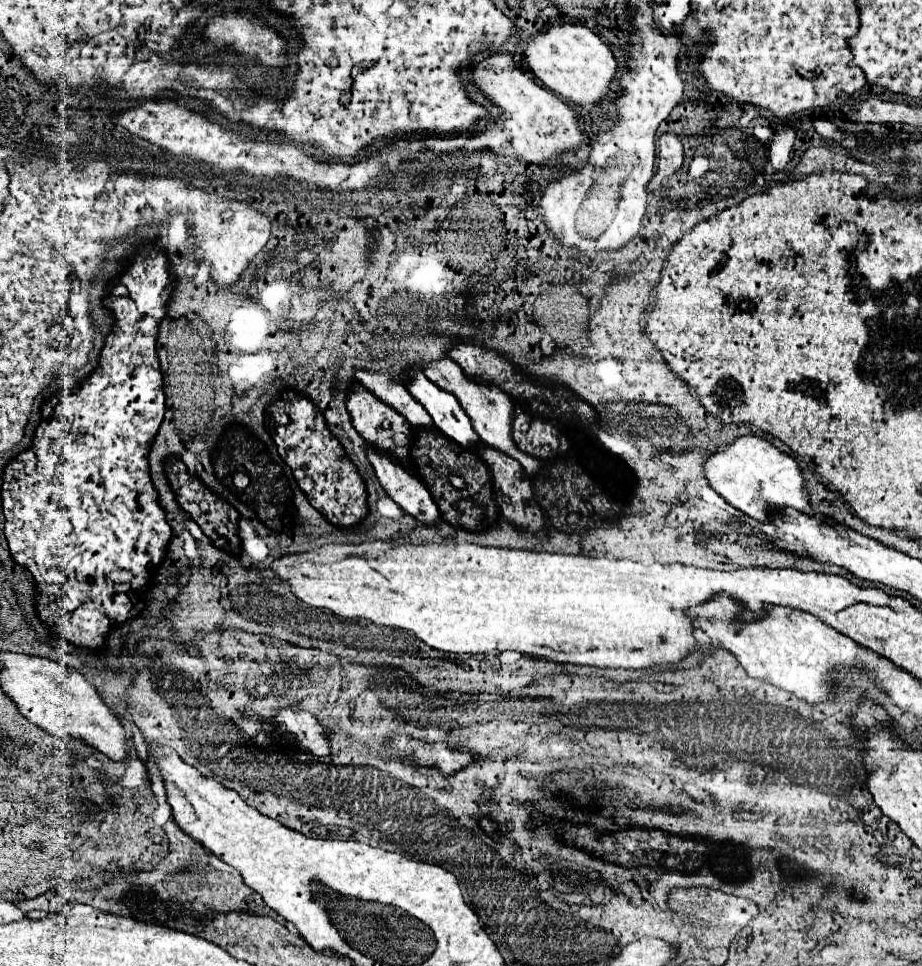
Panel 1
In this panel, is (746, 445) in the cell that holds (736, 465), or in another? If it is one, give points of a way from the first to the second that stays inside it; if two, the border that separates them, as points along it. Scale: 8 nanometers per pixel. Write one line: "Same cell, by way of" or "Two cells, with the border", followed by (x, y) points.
Same cell, by way of (747, 457)

